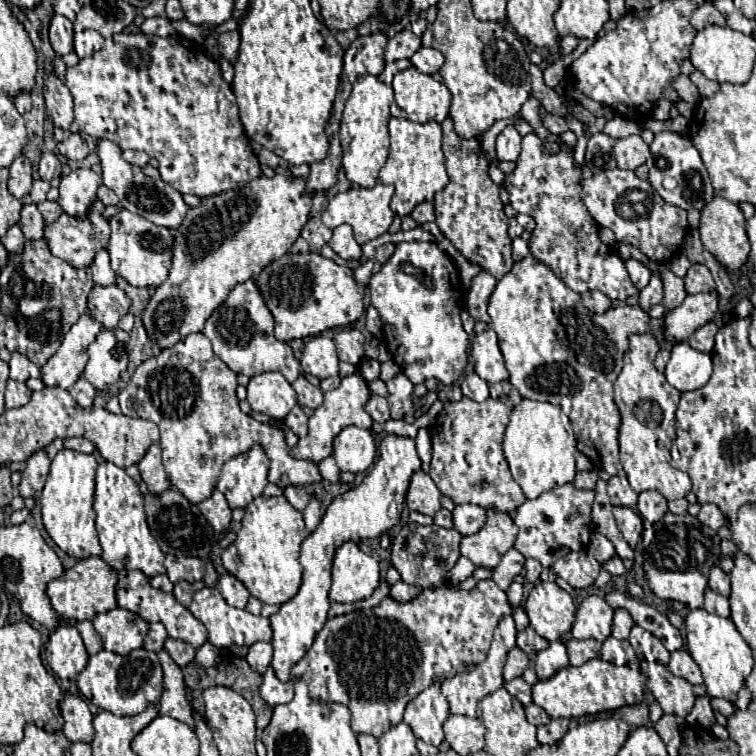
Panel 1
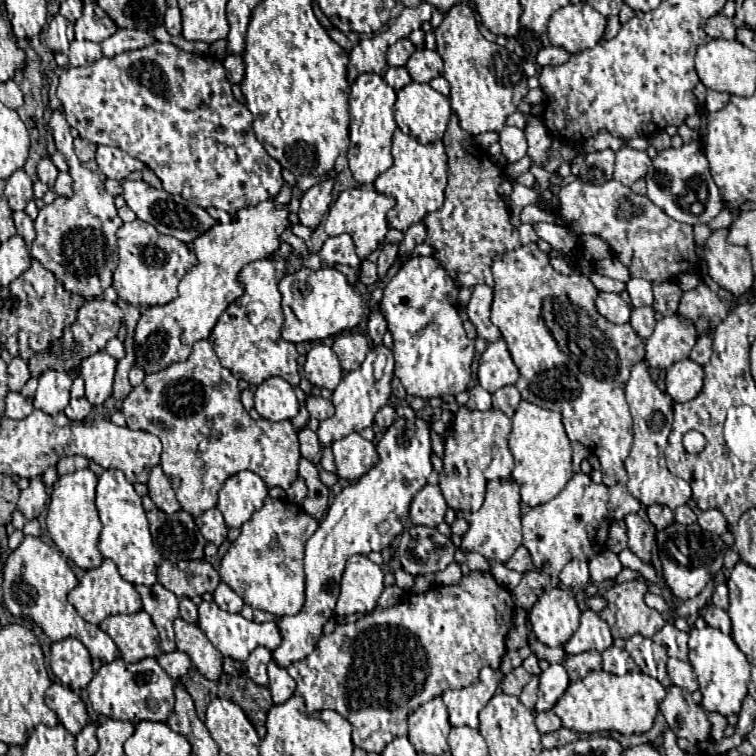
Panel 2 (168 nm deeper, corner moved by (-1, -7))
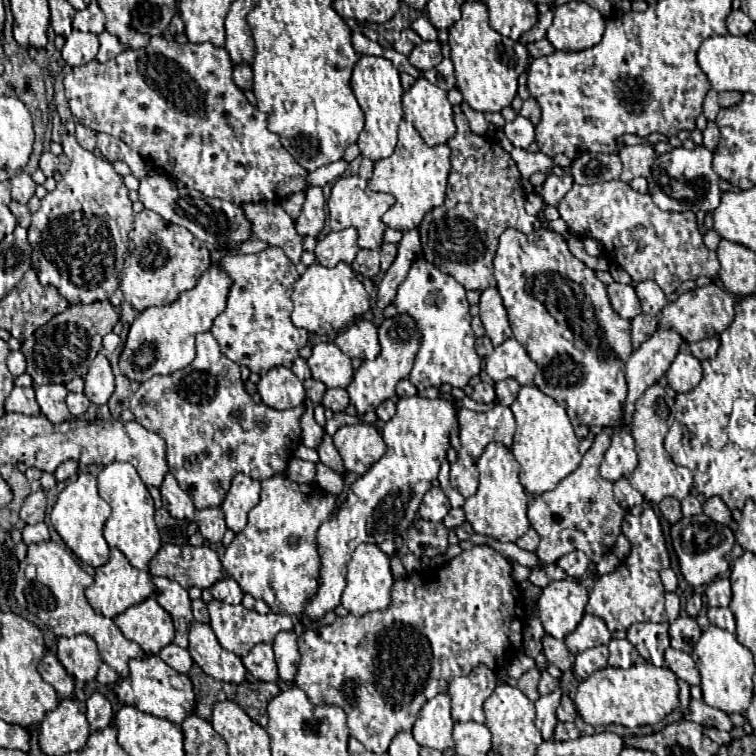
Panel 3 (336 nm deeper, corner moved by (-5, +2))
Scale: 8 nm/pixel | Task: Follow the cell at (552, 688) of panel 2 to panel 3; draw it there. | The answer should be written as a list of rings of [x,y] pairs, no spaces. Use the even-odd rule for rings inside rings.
[[[559,680],[557,690],[553,690],[553,692],[547,694],[547,696],[541,696],[541,698],[535,702],[535,708],[537,708],[537,720],[535,720],[535,724],[537,724],[537,728],[541,730],[543,740],[549,740],[549,738],[553,736],[553,728],[555,728],[555,724],[557,724],[555,710],[557,710],[557,706],[559,706],[559,702],[561,702],[561,698],[563,698],[565,694],[567,694],[567,692],[565,692],[565,686],[563,686],[563,682]]]

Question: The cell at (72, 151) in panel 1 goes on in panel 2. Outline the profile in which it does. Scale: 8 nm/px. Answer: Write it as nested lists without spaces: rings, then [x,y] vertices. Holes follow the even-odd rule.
[[[77,137],[75,139],[75,155],[85,163],[85,161],[89,161],[91,157],[93,157],[93,151],[91,151],[91,147],[89,147],[89,143],[87,141],[83,141],[81,137]]]

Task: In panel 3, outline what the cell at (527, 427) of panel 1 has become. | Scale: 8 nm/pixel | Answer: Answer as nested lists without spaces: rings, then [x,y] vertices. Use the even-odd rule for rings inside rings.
[[[523,386],[511,410],[517,420],[517,432],[511,452],[521,464],[521,484],[529,494],[541,496],[543,492],[553,490],[565,476],[569,476],[579,466],[579,440],[563,406],[559,406],[551,396],[543,394],[535,386]]]

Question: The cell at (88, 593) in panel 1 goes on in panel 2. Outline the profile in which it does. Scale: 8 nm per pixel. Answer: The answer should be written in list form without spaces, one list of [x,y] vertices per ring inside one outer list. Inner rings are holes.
[[[103,559],[99,569],[91,569],[85,571],[85,577],[79,581],[79,585],[69,593],[69,603],[79,611],[79,615],[93,623],[99,625],[105,617],[109,615],[117,615],[117,613],[135,613],[139,611],[143,605],[139,603],[139,593],[135,591],[135,585],[131,585],[129,581],[125,581],[119,571],[117,565],[111,559]]]

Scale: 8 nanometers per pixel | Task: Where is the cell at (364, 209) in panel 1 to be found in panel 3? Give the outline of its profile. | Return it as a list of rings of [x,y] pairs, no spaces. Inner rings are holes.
[[[341,176],[333,190],[331,190],[331,198],[327,202],[329,206],[329,224],[331,230],[345,230],[349,226],[357,228],[359,232],[359,248],[381,248],[383,244],[383,232],[385,232],[385,224],[381,220],[381,216],[389,210],[389,206],[395,202],[395,198],[391,194],[381,194],[381,192],[373,192],[369,188],[369,182],[363,180],[361,176]]]

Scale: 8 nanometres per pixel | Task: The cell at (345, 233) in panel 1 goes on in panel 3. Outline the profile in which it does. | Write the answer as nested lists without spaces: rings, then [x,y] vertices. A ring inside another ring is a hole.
[[[341,230],[341,232],[329,232],[323,240],[317,242],[315,256],[317,262],[323,266],[333,268],[339,262],[353,262],[359,252],[357,246],[357,230]]]

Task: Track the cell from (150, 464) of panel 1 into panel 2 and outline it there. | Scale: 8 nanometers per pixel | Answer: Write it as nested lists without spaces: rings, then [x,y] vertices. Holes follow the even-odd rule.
[[[155,467],[155,469],[151,471],[147,487],[149,487],[149,497],[153,499],[153,503],[155,503],[161,511],[165,511],[167,515],[173,515],[175,511],[181,509],[181,505],[179,505],[177,499],[175,499],[175,493],[173,493],[173,489],[171,489],[171,481],[165,477],[165,473],[163,473],[161,467]]]

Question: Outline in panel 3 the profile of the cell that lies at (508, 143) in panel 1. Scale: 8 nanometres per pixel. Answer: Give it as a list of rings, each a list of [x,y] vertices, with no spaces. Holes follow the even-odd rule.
[[[517,116],[513,122],[505,124],[505,136],[513,146],[527,148],[531,142],[535,142],[535,126],[531,124],[531,120]]]

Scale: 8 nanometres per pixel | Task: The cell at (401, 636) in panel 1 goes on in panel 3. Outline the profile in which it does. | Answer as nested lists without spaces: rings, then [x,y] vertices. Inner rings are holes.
[[[473,546],[469,550],[463,550],[463,554],[459,554],[457,558],[453,558],[449,566],[439,566],[435,570],[427,570],[425,574],[419,572],[419,574],[407,576],[403,580],[397,580],[393,584],[393,590],[391,590],[391,604],[385,610],[367,612],[363,616],[353,616],[353,614],[349,614],[345,618],[337,616],[337,620],[331,626],[319,626],[319,628],[313,628],[313,630],[305,630],[299,636],[299,642],[297,642],[299,644],[299,652],[301,652],[301,662],[299,662],[299,672],[295,676],[295,684],[307,694],[309,702],[315,704],[315,706],[335,704],[335,706],[343,708],[345,714],[347,714],[347,726],[351,730],[351,736],[357,738],[367,750],[377,752],[377,754],[387,752],[387,748],[389,748],[389,744],[391,744],[395,734],[411,732],[419,708],[423,706],[425,700],[429,700],[431,694],[435,696],[439,690],[447,692],[447,686],[449,686],[449,682],[453,678],[469,674],[479,664],[485,664],[485,666],[497,670],[497,668],[501,668],[503,664],[509,662],[511,654],[515,654],[521,648],[521,632],[523,632],[525,610],[519,610],[519,604],[521,604],[521,590],[519,590],[519,584],[511,576],[509,560],[505,560],[491,546]]]

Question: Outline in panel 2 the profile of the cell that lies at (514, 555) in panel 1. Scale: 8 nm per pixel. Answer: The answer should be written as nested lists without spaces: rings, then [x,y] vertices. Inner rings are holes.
[[[521,545],[521,547],[513,553],[513,557],[507,561],[507,567],[509,567],[509,569],[515,569],[515,571],[519,571],[519,573],[531,571],[531,569],[533,569],[533,561],[531,561],[529,551]]]

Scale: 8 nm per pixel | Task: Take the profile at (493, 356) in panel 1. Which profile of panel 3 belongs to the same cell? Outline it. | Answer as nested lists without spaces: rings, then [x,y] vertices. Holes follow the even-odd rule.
[[[509,338],[503,344],[495,346],[493,354],[485,358],[485,372],[495,382],[515,378],[519,384],[531,386],[535,376],[535,364],[531,362],[523,346],[515,338]]]

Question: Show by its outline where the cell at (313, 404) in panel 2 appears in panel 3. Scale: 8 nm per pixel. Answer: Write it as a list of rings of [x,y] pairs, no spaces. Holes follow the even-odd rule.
[[[329,388],[321,400],[321,406],[333,412],[343,412],[349,406],[349,396],[345,388]]]

